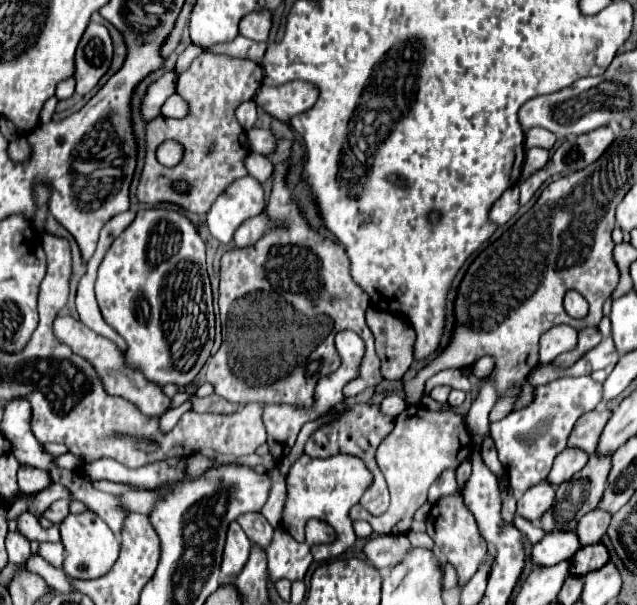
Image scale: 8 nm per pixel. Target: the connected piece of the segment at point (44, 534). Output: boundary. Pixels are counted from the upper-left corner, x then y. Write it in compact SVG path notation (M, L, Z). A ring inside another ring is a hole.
M28 511L17 516L17 530L29 542L31 540L37 540L37 542L57 542L59 540L59 528L57 526L43 528L39 524L39 520Z

